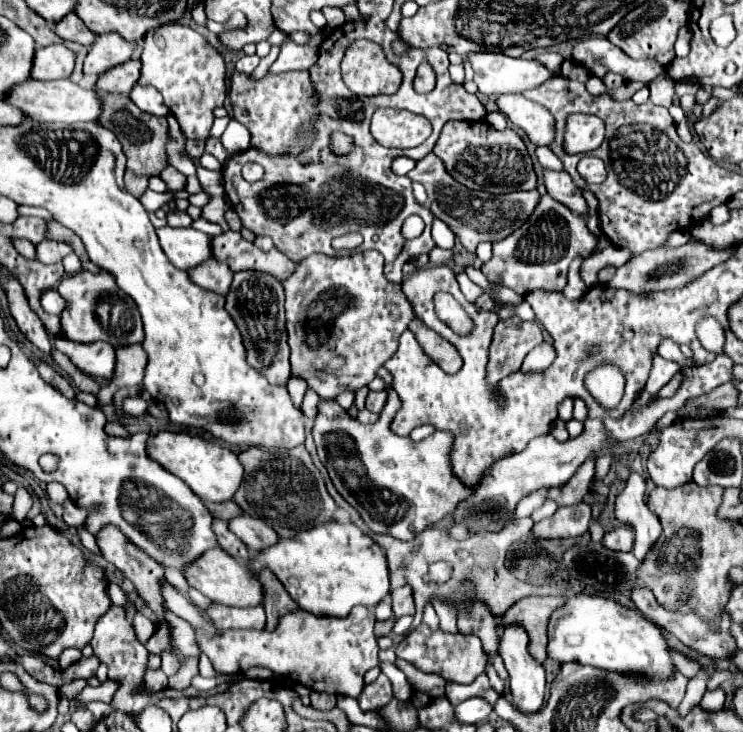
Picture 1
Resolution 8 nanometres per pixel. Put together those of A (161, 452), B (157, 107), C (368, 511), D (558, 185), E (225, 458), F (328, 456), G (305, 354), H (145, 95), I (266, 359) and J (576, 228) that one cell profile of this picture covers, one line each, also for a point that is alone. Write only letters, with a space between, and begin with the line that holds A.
A E
B H
C F
D
G
I
J

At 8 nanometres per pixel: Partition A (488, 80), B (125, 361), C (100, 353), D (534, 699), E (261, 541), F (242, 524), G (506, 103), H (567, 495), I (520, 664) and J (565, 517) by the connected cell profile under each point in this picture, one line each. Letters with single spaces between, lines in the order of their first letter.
A
B
C
D I
E F
G
H
J

